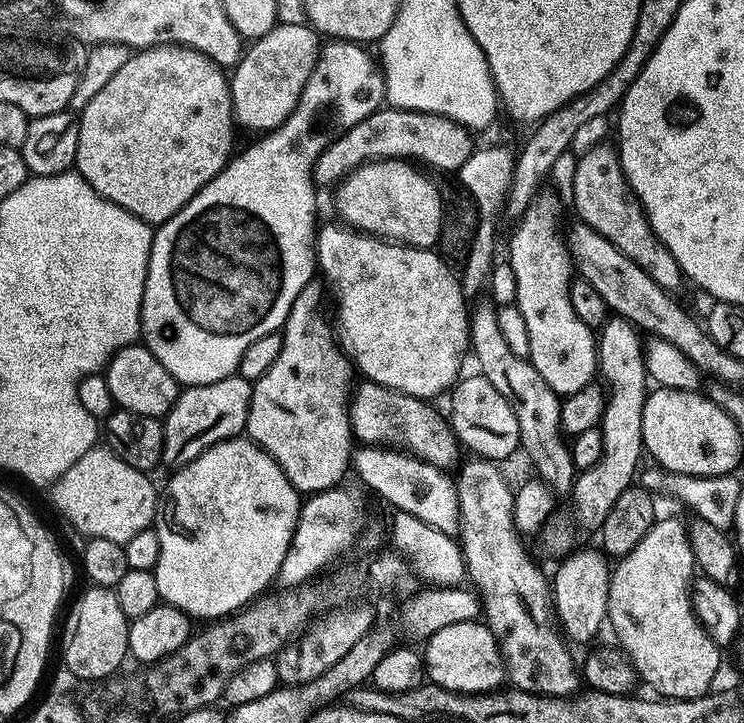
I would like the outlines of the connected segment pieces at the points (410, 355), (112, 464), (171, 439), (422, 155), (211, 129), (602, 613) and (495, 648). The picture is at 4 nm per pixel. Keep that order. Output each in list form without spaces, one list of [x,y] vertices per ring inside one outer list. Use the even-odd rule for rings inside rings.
[[[328,224],[325,228],[323,225],[319,229],[316,258],[322,272],[324,268],[325,274],[336,283],[340,291],[343,347],[354,359],[359,371],[361,368],[373,384],[421,398],[433,398],[444,391],[447,393],[457,383],[464,351],[467,353],[470,348],[470,308],[468,304],[464,305],[466,293],[457,273],[452,273],[448,269],[449,261],[435,251],[389,242],[384,238],[369,238],[347,226],[336,224]]]
[[[96,444],[53,482],[50,491],[55,506],[84,537],[110,538],[125,544],[130,537],[153,523],[154,512],[158,510],[156,490],[147,476],[117,451]]]
[[[233,374],[218,382],[185,387],[162,420],[164,425],[163,463],[175,465],[181,459],[179,456],[183,448],[191,440],[204,435],[210,428],[220,427],[219,435],[224,438],[243,433],[248,423],[248,411],[252,405],[252,386],[253,381],[246,380],[239,374]]]
[[[384,106],[369,111],[366,126],[356,124],[348,132],[337,135],[328,149],[316,159],[314,180],[320,186],[335,185],[341,173],[371,158],[403,158],[409,162],[425,160],[436,168],[455,173],[472,156],[472,136],[469,129],[446,116],[434,112],[405,112]]]
[[[163,42],[133,51],[126,66],[114,74],[98,94],[88,96],[88,105],[78,112],[78,142],[75,171],[108,200],[142,218],[149,226],[159,226],[206,182],[210,182],[234,155],[232,149],[232,89],[225,69],[194,48]]]
[[[580,548],[561,562],[560,569],[556,572],[556,582],[554,578],[554,612],[555,615],[556,612],[560,615],[559,627],[569,641],[592,640],[596,631],[602,626],[605,627],[609,579],[610,560],[603,551]]]
[[[476,620],[454,622],[442,626],[429,636],[422,648],[426,676],[431,683],[451,688],[457,694],[484,694],[495,689],[506,673],[502,663],[500,645],[487,623]]]

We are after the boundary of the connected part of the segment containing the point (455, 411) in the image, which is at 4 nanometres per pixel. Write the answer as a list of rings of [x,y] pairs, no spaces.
[[[481,374],[466,376],[450,392],[450,397],[452,396],[450,423],[453,432],[456,433],[456,439],[477,457],[493,462],[507,461],[508,457],[521,447],[514,410],[511,409],[510,402],[487,381],[487,378]]]

